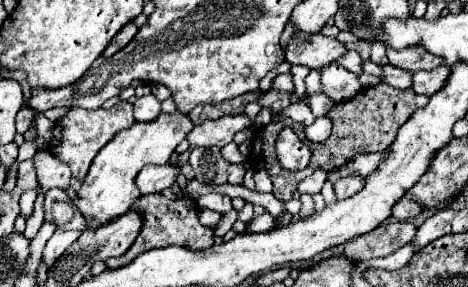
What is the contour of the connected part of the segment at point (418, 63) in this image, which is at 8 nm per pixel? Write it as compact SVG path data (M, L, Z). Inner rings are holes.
M406 47L406 51L386 51L390 65L406 71L422 71L422 69L434 69L442 65L442 59L434 59L434 55L426 55L420 47Z

